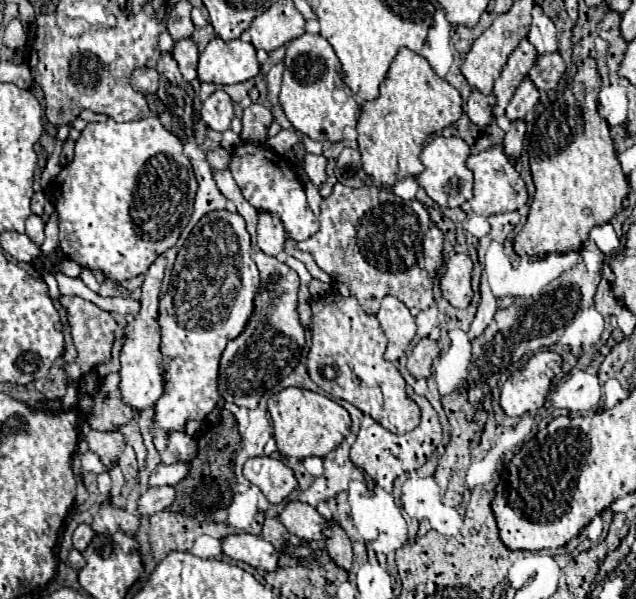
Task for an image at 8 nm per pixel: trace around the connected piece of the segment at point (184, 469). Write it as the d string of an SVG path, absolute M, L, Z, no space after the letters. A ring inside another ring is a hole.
M158 464L158 468L150 474L148 486L150 488L160 488L160 486L176 486L184 476L188 474L188 464Z

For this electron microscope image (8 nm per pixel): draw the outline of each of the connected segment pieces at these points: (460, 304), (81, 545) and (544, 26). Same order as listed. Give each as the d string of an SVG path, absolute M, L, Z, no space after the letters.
M454 254L446 262L446 272L440 280L440 290L442 296L456 308L466 308L472 300L470 272L472 260L468 258L468 254Z
M80 524L80 526L74 530L74 536L72 536L74 548L80 550L80 552L84 552L92 538L94 538L94 530L92 530L88 524Z
M534 4L532 8L532 24L528 32L528 42L544 54L544 52L556 52L558 50L558 38L556 38L556 28L552 20L542 12L540 4Z

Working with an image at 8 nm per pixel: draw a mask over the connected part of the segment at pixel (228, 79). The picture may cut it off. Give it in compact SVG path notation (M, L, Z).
M214 38L200 52L198 80L208 84L238 84L256 78L260 72L256 48L244 40Z

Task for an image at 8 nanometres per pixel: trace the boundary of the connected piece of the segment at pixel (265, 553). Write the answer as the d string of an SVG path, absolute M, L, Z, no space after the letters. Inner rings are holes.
M230 534L222 538L222 552L232 560L242 560L258 570L276 570L278 554L270 542L256 534Z

